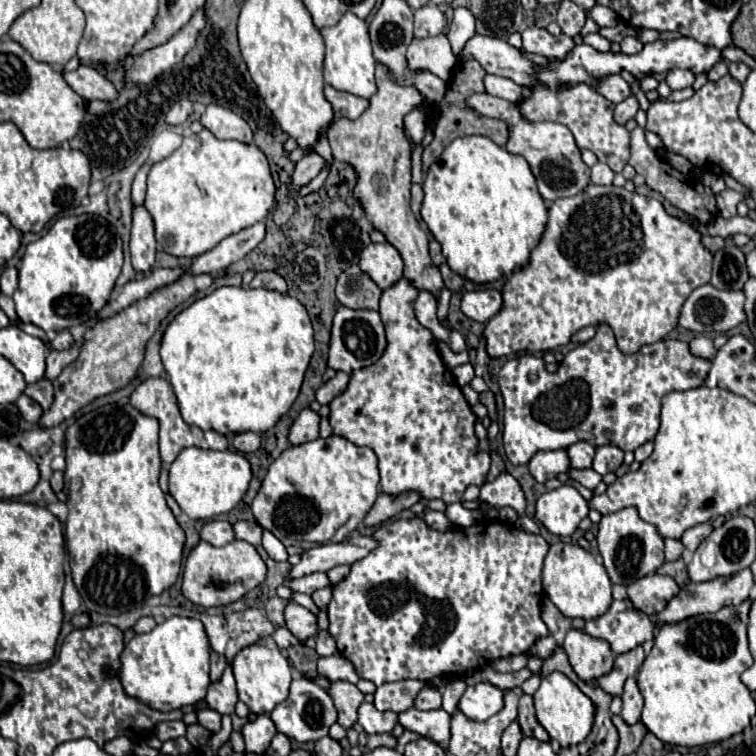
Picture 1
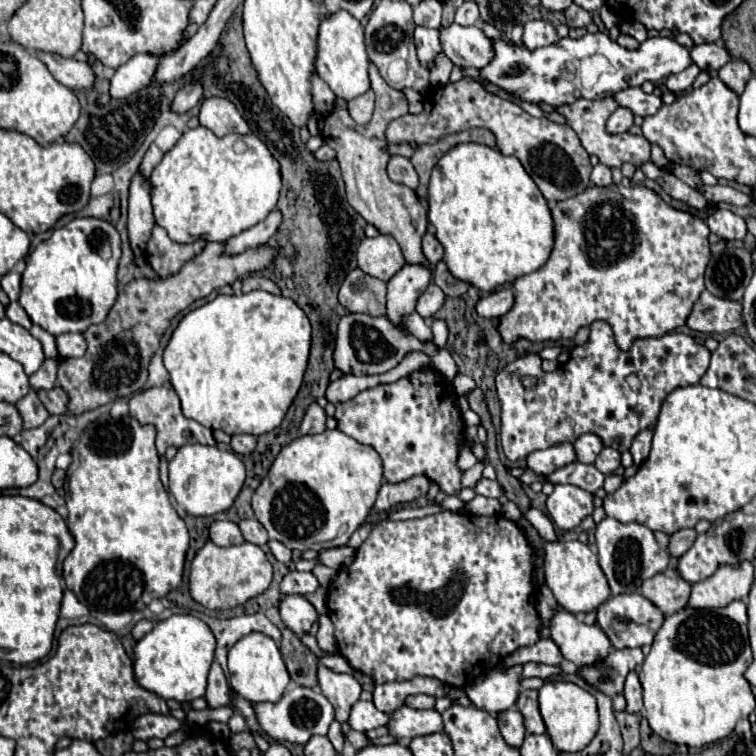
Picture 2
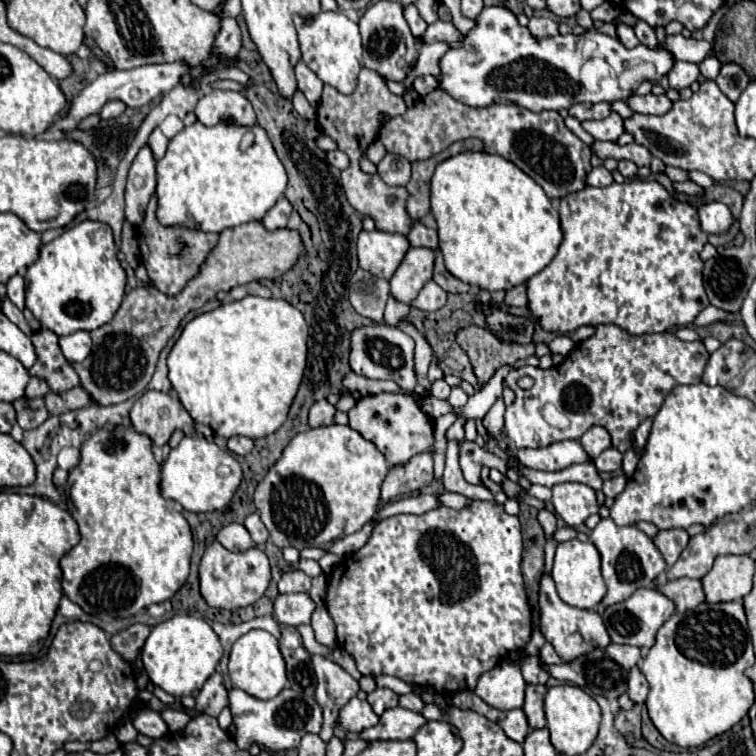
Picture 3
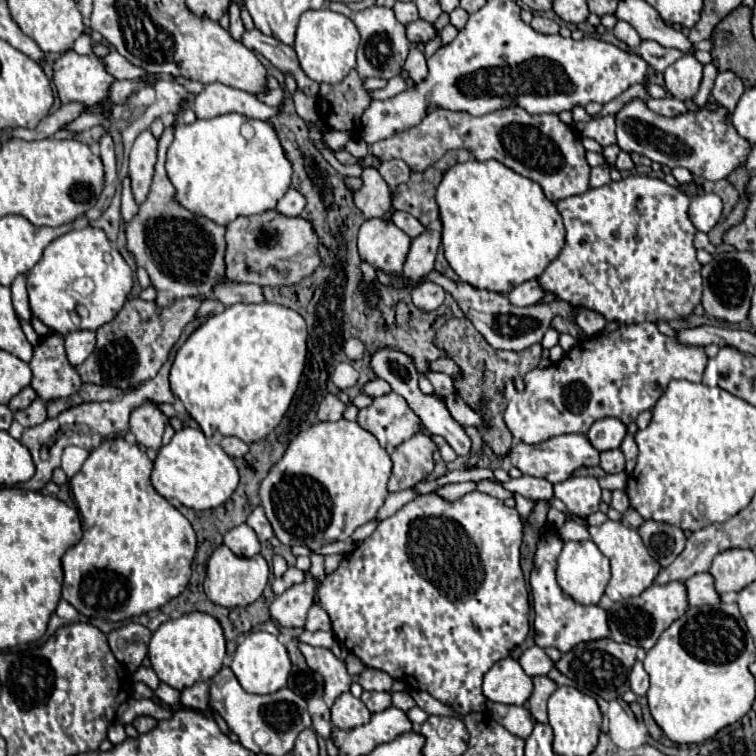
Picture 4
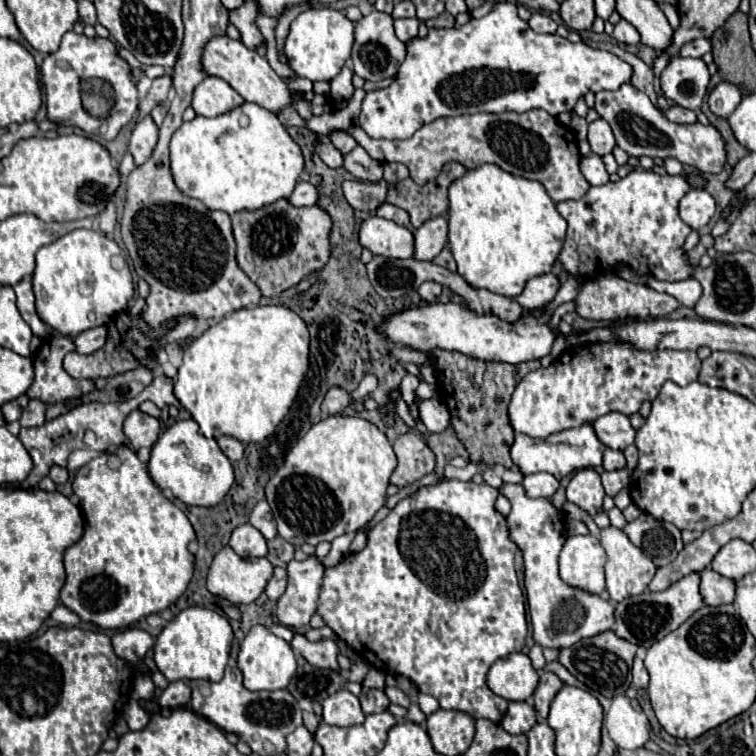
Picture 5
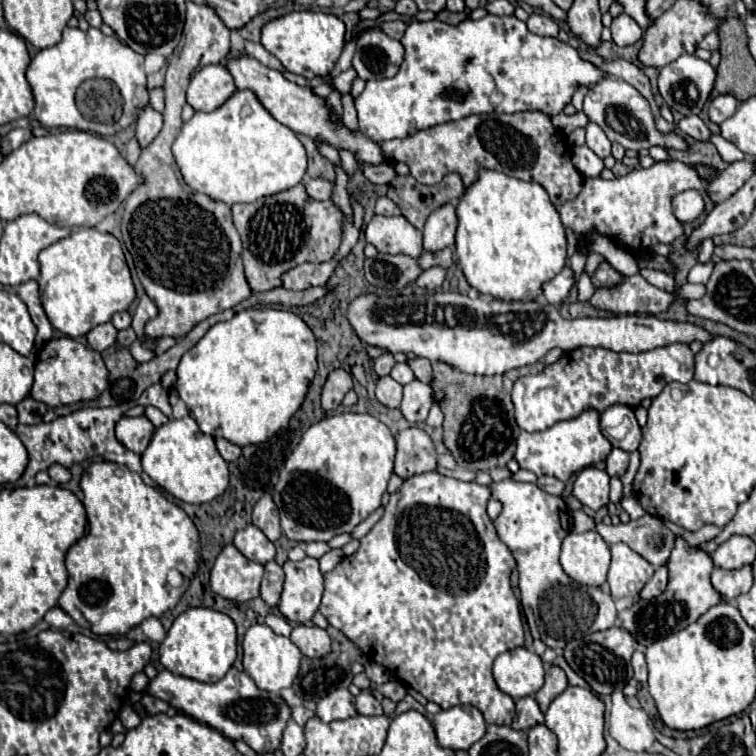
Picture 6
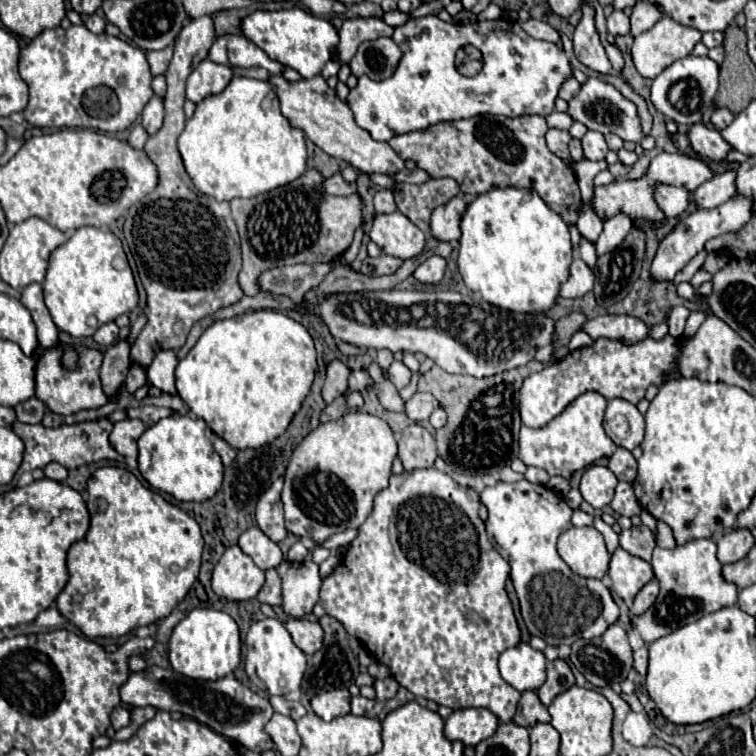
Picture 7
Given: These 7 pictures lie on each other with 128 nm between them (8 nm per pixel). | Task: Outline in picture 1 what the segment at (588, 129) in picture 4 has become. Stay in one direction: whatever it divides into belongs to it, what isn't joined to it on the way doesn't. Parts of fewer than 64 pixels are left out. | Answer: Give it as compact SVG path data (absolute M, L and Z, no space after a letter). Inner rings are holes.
M630 94L628 98L624 98L620 104L616 104L616 110L614 110L614 116L616 116L616 122L618 124L626 124L626 120L634 118L636 112L638 112L638 100L634 94Z

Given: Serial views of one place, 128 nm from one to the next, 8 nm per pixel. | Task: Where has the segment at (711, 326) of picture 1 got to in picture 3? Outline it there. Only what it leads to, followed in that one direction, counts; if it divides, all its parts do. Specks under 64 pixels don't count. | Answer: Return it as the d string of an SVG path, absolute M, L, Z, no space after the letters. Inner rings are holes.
M706 306L694 320L696 326L710 326L714 322L736 322L738 314L736 312L726 312L722 308L716 308L716 306Z

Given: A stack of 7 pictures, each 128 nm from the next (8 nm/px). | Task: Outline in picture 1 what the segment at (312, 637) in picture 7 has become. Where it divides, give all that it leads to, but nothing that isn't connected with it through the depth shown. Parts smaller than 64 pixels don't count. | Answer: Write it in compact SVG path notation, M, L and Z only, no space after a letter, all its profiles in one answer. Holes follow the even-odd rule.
M342 680L332 682L328 692L338 710L338 724L344 730L354 728L358 724L358 708L364 702L364 694L354 684L348 684Z

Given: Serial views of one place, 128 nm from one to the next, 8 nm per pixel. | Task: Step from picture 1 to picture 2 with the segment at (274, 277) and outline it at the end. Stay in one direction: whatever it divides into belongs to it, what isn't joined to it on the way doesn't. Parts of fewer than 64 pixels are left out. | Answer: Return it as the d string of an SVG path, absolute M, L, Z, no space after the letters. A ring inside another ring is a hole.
M248 276L244 280L244 286L242 286L244 292L252 292L252 290L266 290L266 292L272 292L272 294L280 294L280 286L276 282L272 282L270 278L266 276Z

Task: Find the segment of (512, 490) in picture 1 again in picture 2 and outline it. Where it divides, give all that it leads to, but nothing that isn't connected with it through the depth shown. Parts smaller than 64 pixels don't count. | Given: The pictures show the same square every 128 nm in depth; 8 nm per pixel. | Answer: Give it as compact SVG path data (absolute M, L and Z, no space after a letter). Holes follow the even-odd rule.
M482 478L482 480L478 482L476 494L486 496L486 498L496 498L496 500L504 500L504 498L506 498L504 488L502 488L496 480L486 480L486 478ZM530 508L530 510L526 510L524 512L524 518L538 530L538 534L544 538L544 540L556 540L556 534L554 534L554 526L552 526L552 522L540 512L540 510L536 510L536 508Z

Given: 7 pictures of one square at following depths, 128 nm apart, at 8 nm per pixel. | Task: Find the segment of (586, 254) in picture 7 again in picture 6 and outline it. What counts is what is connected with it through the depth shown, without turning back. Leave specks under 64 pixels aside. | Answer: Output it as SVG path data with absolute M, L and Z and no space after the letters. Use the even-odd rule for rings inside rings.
M583 271L578 282L578 297L581 302L590 299L594 293L595 287L591 278Z

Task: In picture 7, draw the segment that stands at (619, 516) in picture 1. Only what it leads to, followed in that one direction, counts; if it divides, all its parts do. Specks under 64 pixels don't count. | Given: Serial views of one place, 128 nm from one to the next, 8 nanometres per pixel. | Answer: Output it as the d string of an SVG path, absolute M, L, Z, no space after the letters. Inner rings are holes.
M616 548L610 560L608 576L612 578L612 588L622 600L632 600L644 584L648 584L654 578L652 566L626 552L624 548Z

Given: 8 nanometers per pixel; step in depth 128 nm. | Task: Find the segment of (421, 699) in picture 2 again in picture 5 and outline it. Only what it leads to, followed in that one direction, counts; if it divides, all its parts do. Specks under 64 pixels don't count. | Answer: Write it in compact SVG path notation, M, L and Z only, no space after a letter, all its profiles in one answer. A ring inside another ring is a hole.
M386 688L384 692L386 692L386 696L390 698L392 704L398 704L398 706L404 706L404 708L410 706L410 698L400 688Z

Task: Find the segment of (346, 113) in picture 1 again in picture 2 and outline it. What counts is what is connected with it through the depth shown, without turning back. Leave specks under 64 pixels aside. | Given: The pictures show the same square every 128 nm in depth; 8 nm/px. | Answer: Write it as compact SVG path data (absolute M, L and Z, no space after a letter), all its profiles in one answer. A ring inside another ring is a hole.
M318 74L312 76L312 96L314 96L314 108L318 116L326 118L336 108L336 94L328 88L324 80L320 80ZM368 90L366 94L354 98L354 100L348 100L346 102L346 110L348 114L352 116L354 122L358 124L366 124L370 118L372 118L372 110L374 110L374 92Z

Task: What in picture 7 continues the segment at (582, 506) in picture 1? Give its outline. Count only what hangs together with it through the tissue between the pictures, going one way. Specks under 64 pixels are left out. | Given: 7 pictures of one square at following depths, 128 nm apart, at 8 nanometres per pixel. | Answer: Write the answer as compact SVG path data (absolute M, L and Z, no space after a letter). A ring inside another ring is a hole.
M590 466L580 480L580 492L590 506L600 510L610 504L616 484L616 476L606 466Z

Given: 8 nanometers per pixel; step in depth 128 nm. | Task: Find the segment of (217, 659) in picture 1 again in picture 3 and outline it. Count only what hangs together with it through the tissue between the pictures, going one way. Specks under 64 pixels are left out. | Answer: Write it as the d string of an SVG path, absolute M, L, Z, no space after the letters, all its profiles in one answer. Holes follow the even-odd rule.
M214 672L204 688L200 690L200 694L196 696L196 712L198 714L208 714L208 716L218 716L222 712L222 708L226 708L228 702L228 690L224 686L222 674Z

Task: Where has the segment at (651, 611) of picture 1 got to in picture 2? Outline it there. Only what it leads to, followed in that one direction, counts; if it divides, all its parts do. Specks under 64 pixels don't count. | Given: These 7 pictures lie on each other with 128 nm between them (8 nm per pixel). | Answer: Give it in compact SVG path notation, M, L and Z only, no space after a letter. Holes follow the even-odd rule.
M656 574L640 586L640 592L654 606L658 606L662 614L674 614L686 606L690 596L690 584L680 576L670 578L666 574Z

